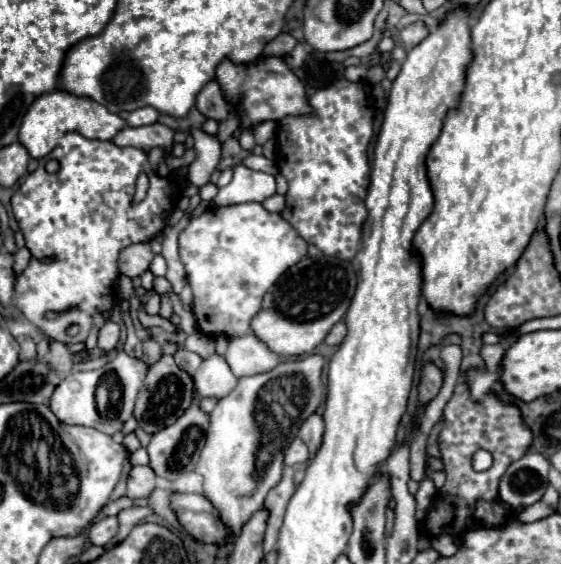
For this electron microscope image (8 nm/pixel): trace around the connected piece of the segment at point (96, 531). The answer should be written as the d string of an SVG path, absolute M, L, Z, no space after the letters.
M102 517L90 525L88 539L94 545L106 545L118 533L118 519L116 517Z

